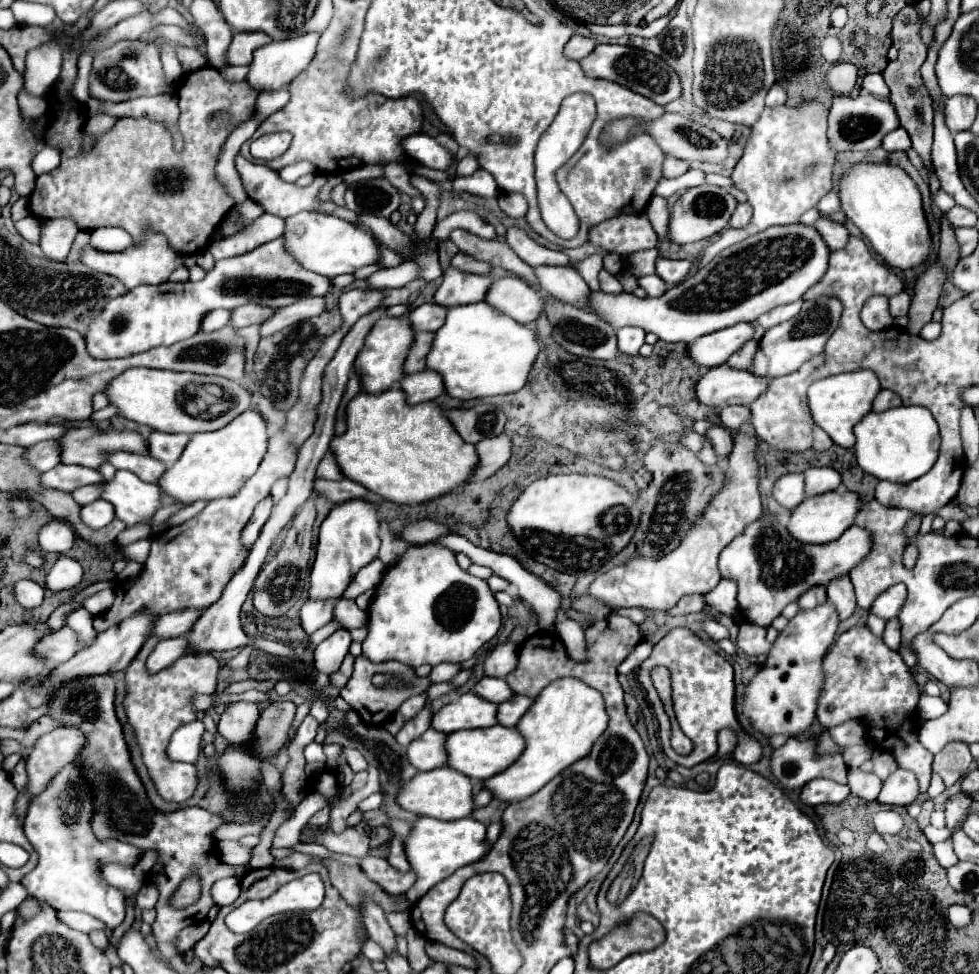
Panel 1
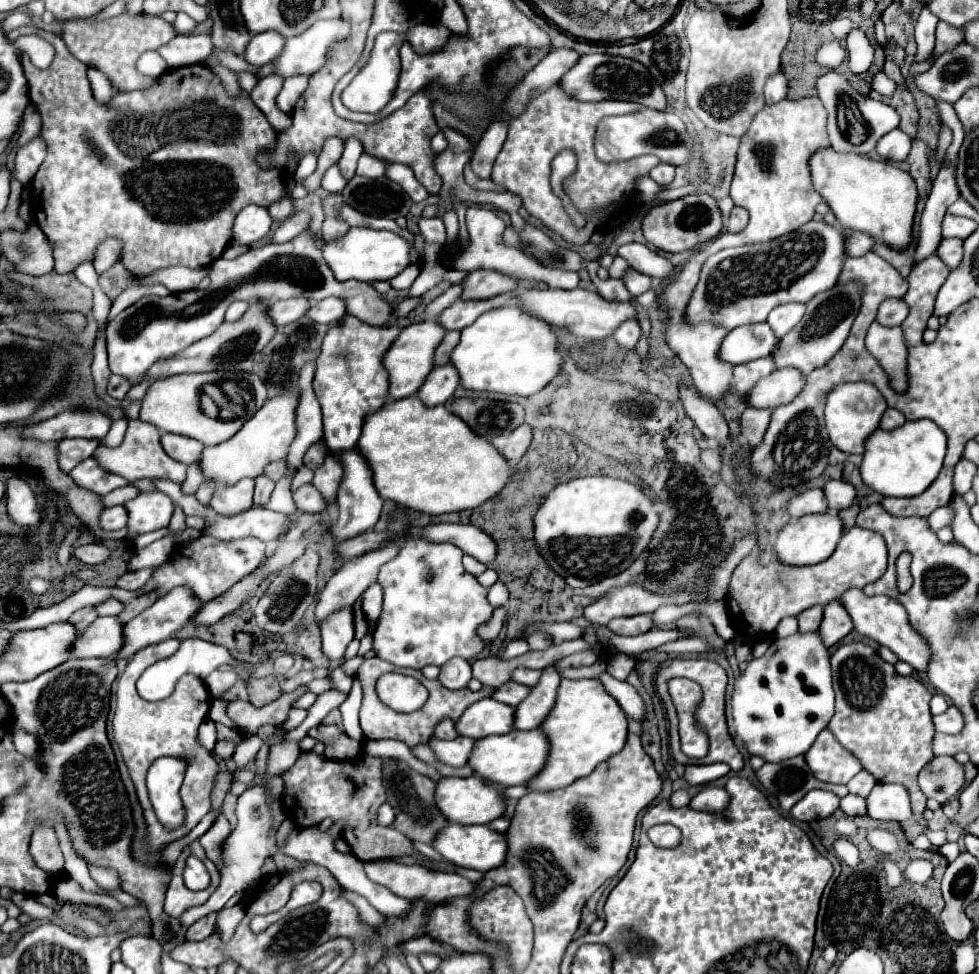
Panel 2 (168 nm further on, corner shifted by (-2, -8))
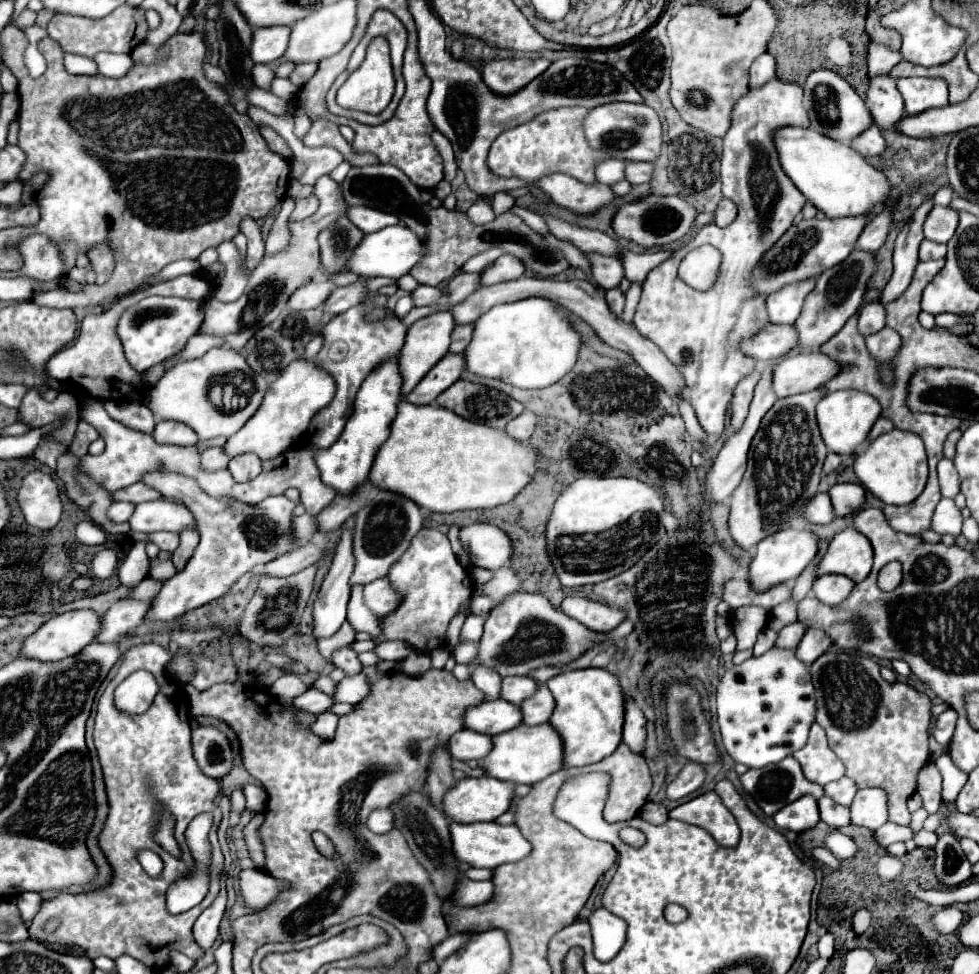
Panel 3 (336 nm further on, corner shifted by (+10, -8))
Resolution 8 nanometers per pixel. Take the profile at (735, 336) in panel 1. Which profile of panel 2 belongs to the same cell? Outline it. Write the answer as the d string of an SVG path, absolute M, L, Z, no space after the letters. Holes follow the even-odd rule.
M745 324L733 328L721 342L719 360L727 364L745 364L761 356L769 356L779 338L773 336L773 330L763 324Z

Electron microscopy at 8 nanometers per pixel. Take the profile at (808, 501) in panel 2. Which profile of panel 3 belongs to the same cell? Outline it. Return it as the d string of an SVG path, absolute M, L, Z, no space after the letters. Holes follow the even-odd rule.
M817 494L813 500L809 500L809 504L805 506L805 518L811 524L829 524L829 522L833 522L835 512L833 512L831 498L827 494Z

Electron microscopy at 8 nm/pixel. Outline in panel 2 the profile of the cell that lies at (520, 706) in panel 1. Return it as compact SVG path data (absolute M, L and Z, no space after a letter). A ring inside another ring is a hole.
M547 666L543 670L539 684L533 686L529 696L517 706L515 722L513 722L515 730L535 730L545 720L545 716L555 704L559 682L561 682L561 676L555 670L555 666Z

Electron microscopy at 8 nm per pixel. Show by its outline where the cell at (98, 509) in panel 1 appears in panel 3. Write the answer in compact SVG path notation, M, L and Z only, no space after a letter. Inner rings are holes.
M115 502L113 508L109 508L109 518L113 522L127 522L133 512L135 512L135 506L131 502Z

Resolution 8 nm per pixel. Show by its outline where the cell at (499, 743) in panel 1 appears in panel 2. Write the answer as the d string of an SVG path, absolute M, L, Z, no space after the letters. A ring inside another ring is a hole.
M511 730L509 734L487 736L477 740L467 764L473 768L473 774L483 780L501 784L503 788L519 786L519 784L527 784L543 768L545 756L549 752L547 744L549 744L547 736L541 730L529 730L529 732Z

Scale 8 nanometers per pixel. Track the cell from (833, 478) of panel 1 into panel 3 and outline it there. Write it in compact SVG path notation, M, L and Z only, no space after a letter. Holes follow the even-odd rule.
M835 484L829 490L837 516L851 516L865 504L865 488L859 484Z

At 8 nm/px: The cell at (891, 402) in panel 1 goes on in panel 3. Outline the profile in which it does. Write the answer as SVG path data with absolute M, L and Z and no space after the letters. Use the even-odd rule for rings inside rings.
M879 418L877 422L875 422L875 426L871 428L871 432L869 432L869 440L875 440L877 436L881 436L881 434L885 434L885 432L891 432L893 430L893 424L887 420L887 418Z

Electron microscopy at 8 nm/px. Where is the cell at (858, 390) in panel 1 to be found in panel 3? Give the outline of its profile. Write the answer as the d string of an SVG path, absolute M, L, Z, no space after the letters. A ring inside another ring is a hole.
M859 390L833 392L817 404L817 422L819 422L821 436L827 448L837 454L855 454L857 446L861 446L867 440L867 434L879 416L881 416L879 402L871 394Z

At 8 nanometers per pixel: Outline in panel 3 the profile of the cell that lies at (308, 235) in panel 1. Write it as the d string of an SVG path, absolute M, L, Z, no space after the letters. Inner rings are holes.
M405 224L387 226L379 232L367 234L365 240L357 246L357 252L353 254L353 260L349 260L349 270L361 276L389 276L389 278L401 278L409 274L413 266L417 266L423 256L427 254L425 244L419 240L415 232L411 232Z

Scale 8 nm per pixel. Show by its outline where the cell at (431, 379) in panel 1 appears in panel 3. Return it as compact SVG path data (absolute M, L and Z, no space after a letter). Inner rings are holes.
M447 354L427 372L427 376L413 388L413 392L407 394L407 400L411 404L433 404L445 388L461 378L463 368L465 354Z

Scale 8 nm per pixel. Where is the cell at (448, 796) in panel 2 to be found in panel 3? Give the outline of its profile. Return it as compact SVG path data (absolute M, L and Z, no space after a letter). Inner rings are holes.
M483 776L483 778L463 778L459 780L459 784L449 790L443 798L443 812L445 816L449 816L455 822L463 822L463 824L471 824L471 822L493 822L497 820L501 814L505 814L515 798L515 786L513 782L505 782L505 780L497 780L491 776Z

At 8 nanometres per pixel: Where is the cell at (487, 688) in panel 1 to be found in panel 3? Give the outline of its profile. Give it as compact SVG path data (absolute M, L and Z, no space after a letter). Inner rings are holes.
M511 676L509 680L503 680L501 698L511 704L521 704L529 696L533 696L539 688L539 682L531 676Z

